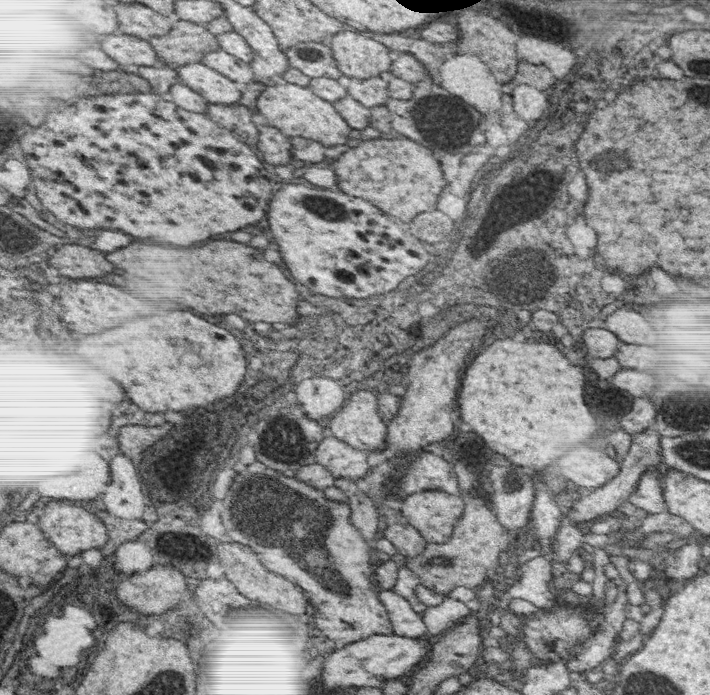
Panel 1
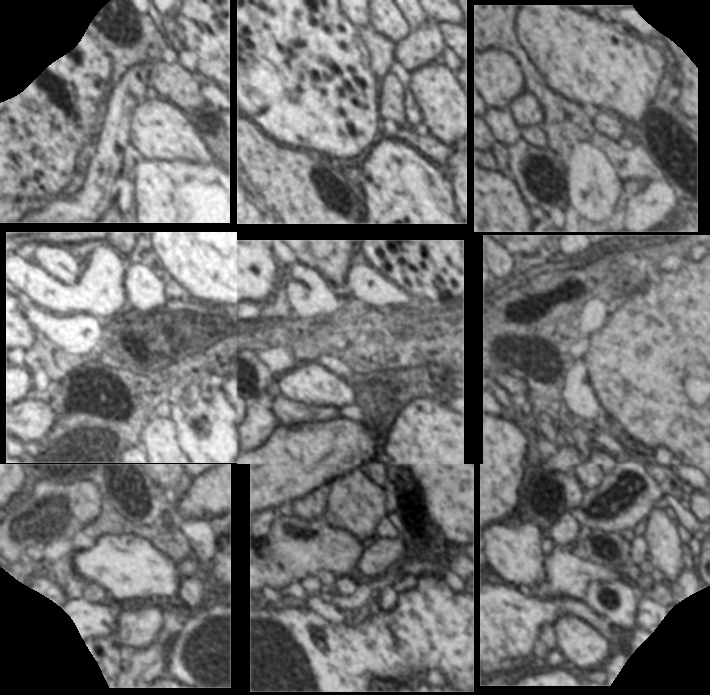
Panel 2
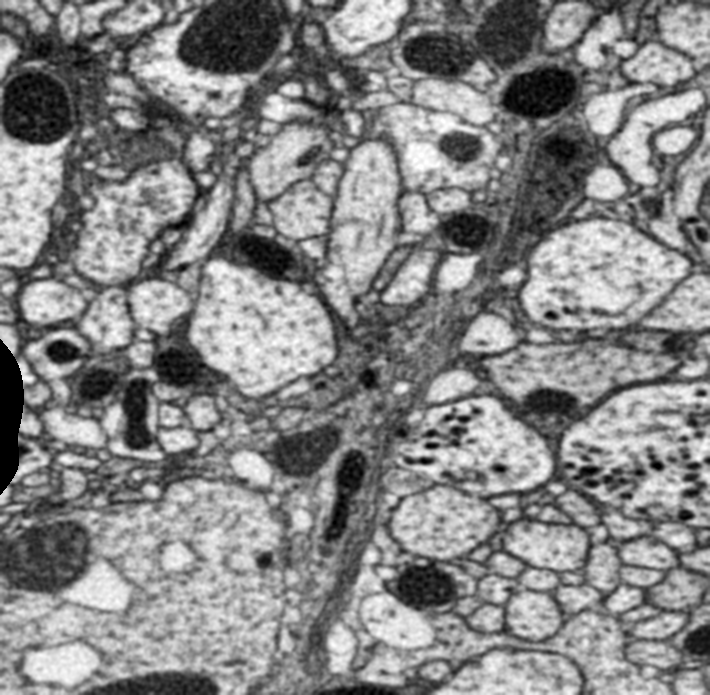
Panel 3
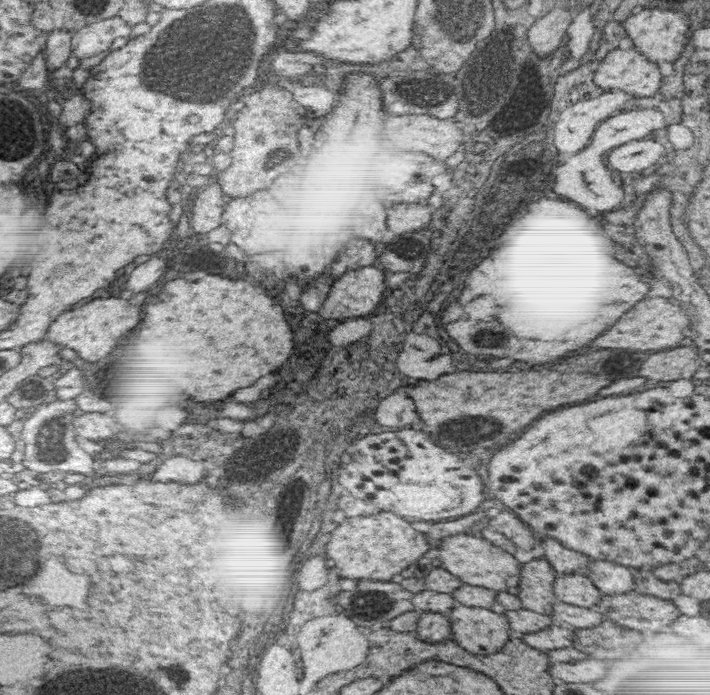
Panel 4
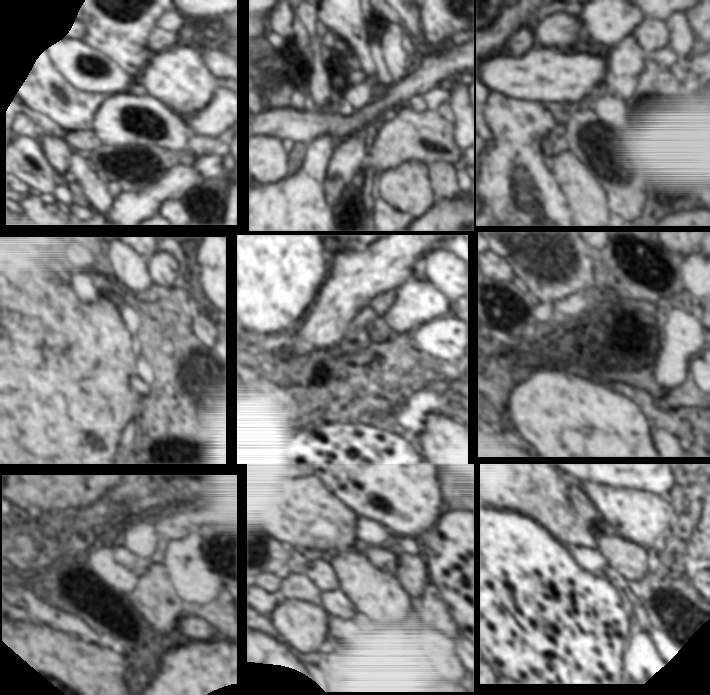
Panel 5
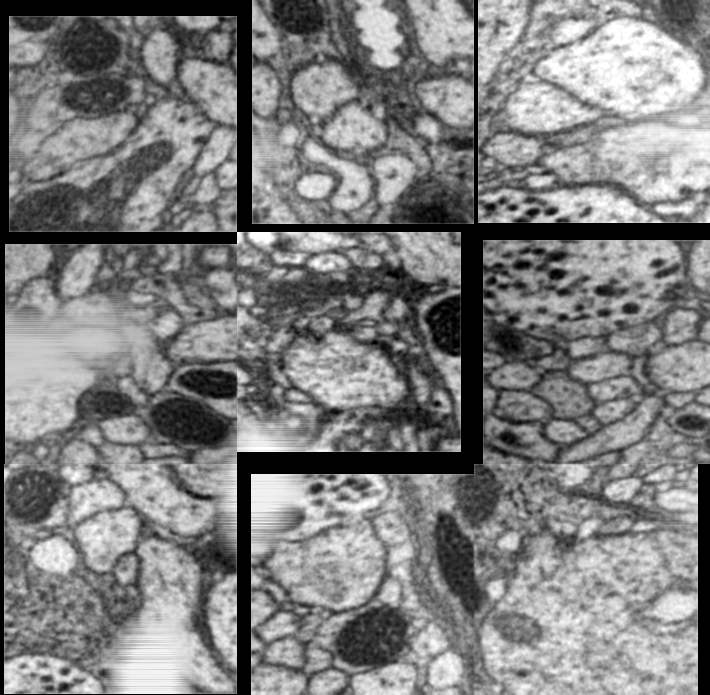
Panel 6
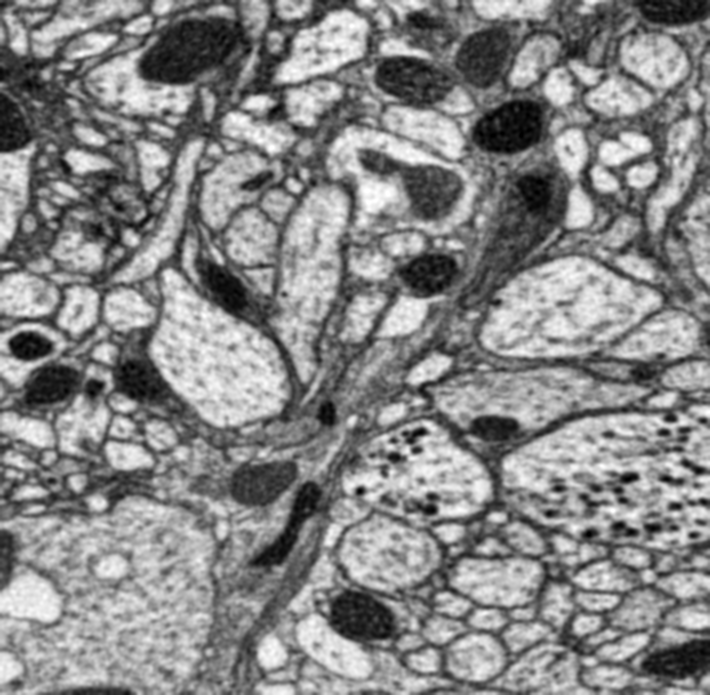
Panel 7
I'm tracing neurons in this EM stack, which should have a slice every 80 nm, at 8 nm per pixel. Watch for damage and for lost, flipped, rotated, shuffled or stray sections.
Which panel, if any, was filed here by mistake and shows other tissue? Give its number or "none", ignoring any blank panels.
none

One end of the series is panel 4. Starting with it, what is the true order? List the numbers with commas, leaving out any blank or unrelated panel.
4, 2, 3, 7, 5, 1, 6

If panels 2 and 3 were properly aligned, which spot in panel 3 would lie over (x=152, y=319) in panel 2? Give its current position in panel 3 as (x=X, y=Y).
(x=570, y=174)

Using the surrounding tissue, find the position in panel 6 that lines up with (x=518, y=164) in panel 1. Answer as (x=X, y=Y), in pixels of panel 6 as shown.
(x=453, y=607)

